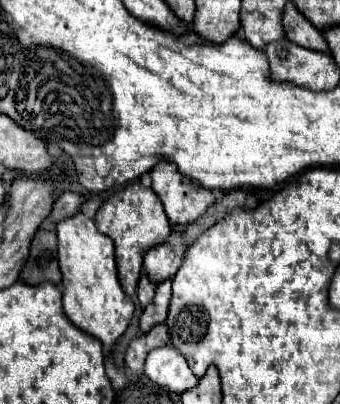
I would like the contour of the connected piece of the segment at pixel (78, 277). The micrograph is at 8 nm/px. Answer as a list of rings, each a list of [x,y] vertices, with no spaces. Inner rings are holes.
[[[74,214],[60,220],[56,226],[58,234],[58,264],[62,272],[62,304],[66,316],[84,332],[96,336],[104,344],[104,354],[124,334],[134,314],[134,304],[122,290],[114,260],[114,242],[98,232],[94,220],[84,214]]]

